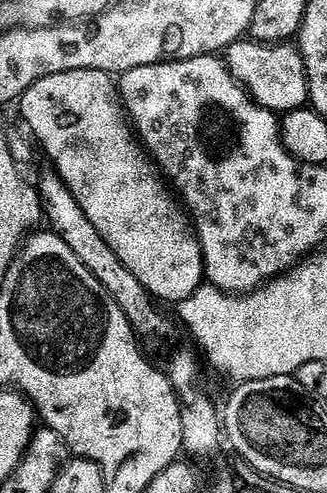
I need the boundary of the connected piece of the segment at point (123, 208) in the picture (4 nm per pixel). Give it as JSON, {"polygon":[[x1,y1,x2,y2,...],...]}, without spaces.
{"polygon":[[96,69,65,71,57,75,49,75,37,83,33,83,33,87,29,87,29,91,25,91,25,95,20,97,17,102,18,109,20,115,23,116,24,123,31,128,32,135,39,140,40,147,47,152,48,159,55,164,55,169,59,172,56,173,58,180,63,181,69,187,69,191,73,191,73,199,77,199,77,203,81,203,81,211,85,211,85,215,89,215,89,223,93,223,93,227,97,227,97,231,101,231,101,239,105,239,105,243,109,243,109,247,113,247,117,259,121,259,121,263,125,263,125,267,129,267,129,271,135,276,137,283,141,283,141,287,145,287,148,293,159,303,164,303,163,301,178,303,189,299,189,295,193,295,193,291,197,291,205,281,203,252,199,246,199,240,195,237,195,230,188,214,182,204,173,196,168,182,161,176,147,150,137,140,136,134,133,132,133,126,127,116,127,110,123,107,123,98,119,96,119,86,116,78,110,73,97,71]]}

